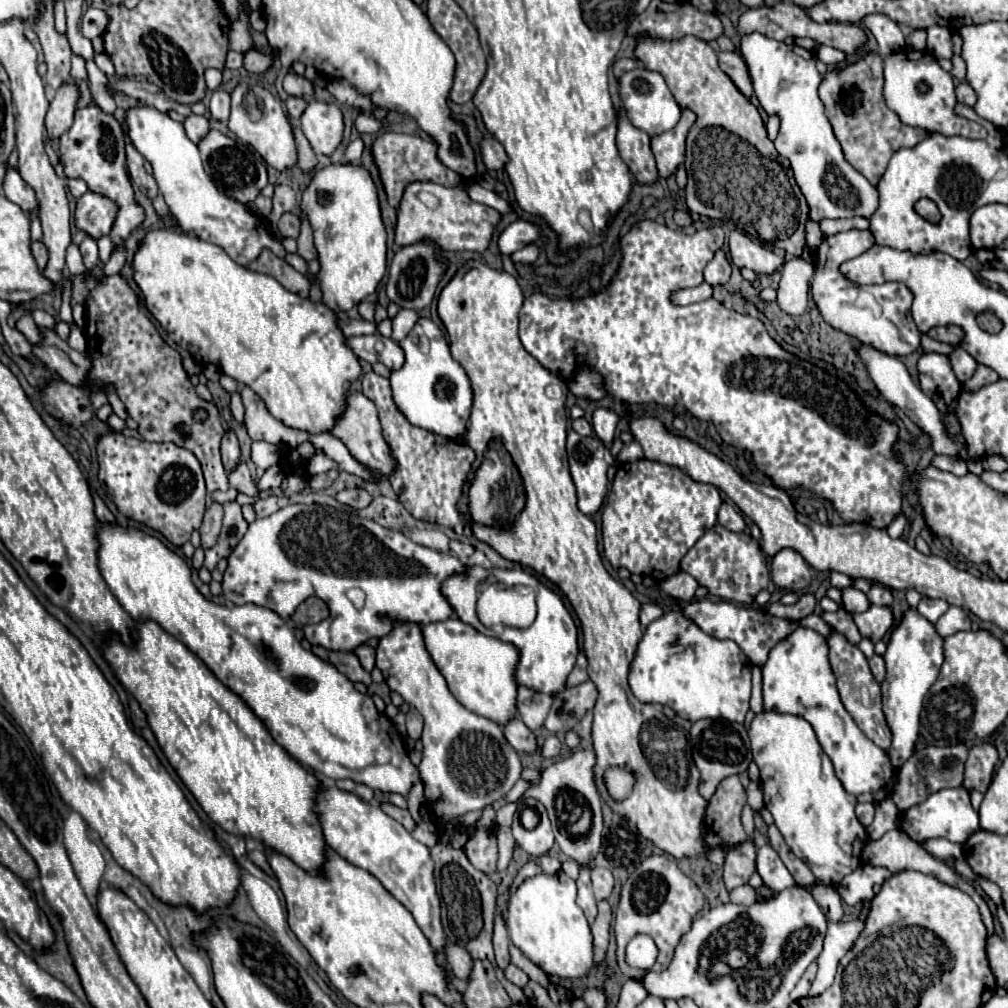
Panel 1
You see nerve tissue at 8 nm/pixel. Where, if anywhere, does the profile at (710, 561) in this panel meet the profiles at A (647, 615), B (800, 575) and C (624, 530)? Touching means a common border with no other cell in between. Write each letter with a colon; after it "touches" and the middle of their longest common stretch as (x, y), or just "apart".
A: apart
B: touches (769, 572)
C: touches (693, 544)

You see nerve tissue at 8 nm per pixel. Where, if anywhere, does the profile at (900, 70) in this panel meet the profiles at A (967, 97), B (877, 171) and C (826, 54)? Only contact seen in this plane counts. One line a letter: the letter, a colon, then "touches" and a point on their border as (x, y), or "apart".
A: touches (955, 94)
B: touches (893, 110)
C: apart

